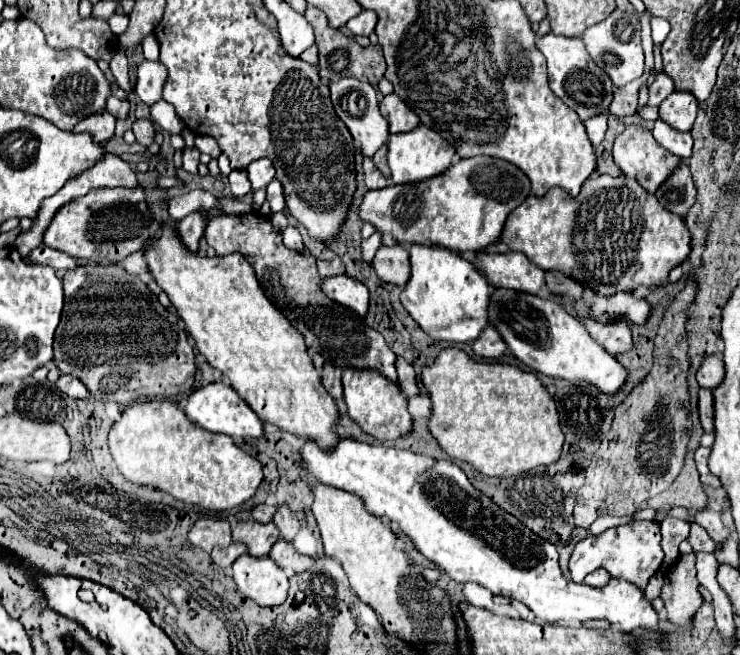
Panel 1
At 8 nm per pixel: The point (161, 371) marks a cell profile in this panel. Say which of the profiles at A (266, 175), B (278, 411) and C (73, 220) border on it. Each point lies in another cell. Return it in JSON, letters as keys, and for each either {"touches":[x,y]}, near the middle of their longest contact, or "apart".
{"A":"apart","B":{"touches":[186,332]},"C":{"touches":[104,261]}}

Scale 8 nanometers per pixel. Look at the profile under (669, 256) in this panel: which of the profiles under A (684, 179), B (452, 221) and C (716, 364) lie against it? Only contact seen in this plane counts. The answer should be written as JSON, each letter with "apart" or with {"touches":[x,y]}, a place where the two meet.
{"A":{"touches":[666,208]},"B":{"touches":[509,213]},"C":"apart"}

